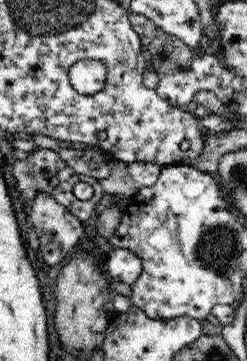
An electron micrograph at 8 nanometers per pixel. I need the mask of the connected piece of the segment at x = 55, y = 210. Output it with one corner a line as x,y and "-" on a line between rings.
43,191
36,194
28,212
29,225
36,230
45,263
52,266
68,259
83,235
82,221

